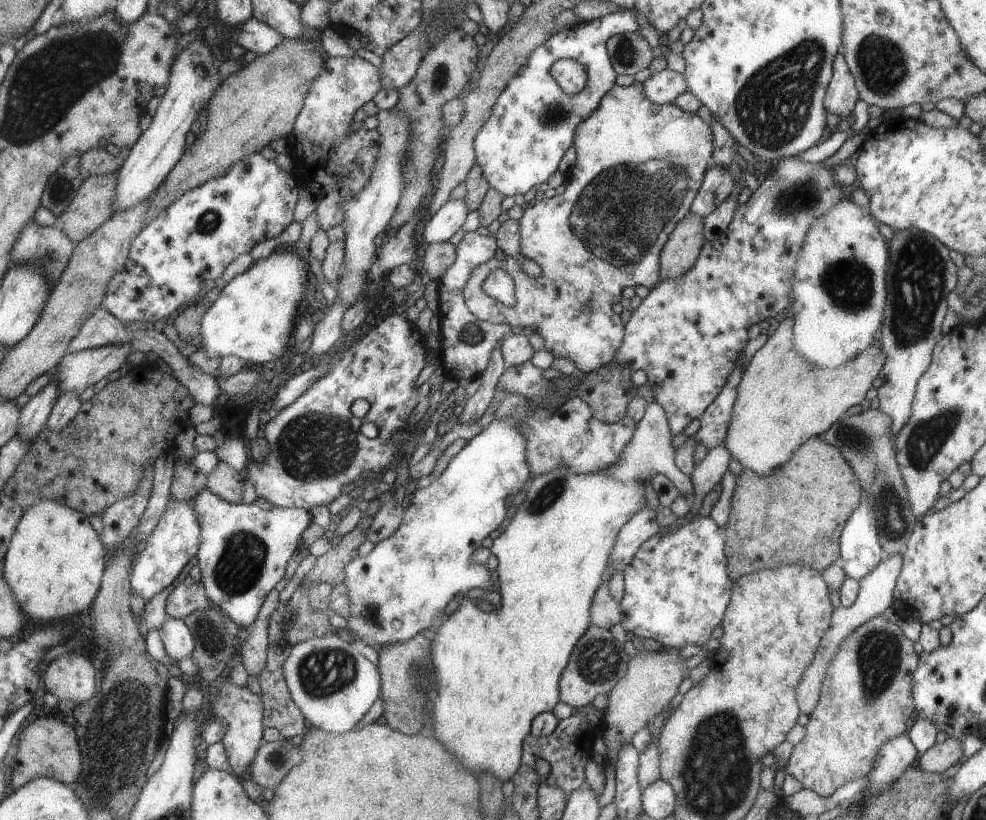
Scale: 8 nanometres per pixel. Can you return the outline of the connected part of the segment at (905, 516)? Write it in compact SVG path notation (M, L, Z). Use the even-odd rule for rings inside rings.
M879 409L862 410L859 414L847 416L844 415L835 421L829 430L825 430L823 439L825 443L837 447L840 453L844 455L844 459L850 464L851 470L860 479L860 489L863 495L869 496L872 499L872 510L877 514L877 530L881 530L881 546L885 546L885 556L893 553L901 553L906 542L908 541L911 526L916 522L912 515L912 510L909 504L905 504L906 486L903 482L899 467L896 461L896 453L894 450L894 440L890 437L890 426L892 420L883 414Z

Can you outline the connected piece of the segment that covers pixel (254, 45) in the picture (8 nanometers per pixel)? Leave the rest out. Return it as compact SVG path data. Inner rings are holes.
M255 15L243 23L240 29L232 30L232 40L257 55L267 54L271 49L277 48L281 39L283 38L280 32L255 18Z

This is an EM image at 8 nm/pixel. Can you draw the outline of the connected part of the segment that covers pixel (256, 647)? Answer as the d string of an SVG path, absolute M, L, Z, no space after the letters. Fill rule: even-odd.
M273 589L261 607L261 612L254 622L252 633L248 636L247 641L239 647L238 654L247 674L257 677L258 680L261 673L267 668L269 658L269 616L278 609L279 605L279 590Z

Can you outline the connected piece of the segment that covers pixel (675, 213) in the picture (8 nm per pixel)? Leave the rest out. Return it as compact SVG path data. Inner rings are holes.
M634 81L629 86L620 87L612 86L612 88L604 94L600 104L588 114L587 117L581 119L579 125L576 126L575 140L573 148L575 150L575 161L565 174L565 184L563 194L554 195L552 198L535 201L523 210L519 222L520 235L520 252L517 257L505 257L503 262L499 264L501 268L509 274L514 282L515 304L512 307L503 307L501 303L497 303L494 298L487 296L482 289L482 282L487 276L487 262L482 262L481 266L474 266L468 280L465 281L462 295L465 306L481 321L487 321L491 324L507 323L513 326L522 327L529 326L534 329L533 333L539 334L544 340L544 349L547 350L554 358L566 358L573 362L576 370L583 373L594 371L601 365L611 361L616 350L620 346L620 342L624 336L624 326L621 324L619 315L613 313L611 306L615 302L621 300L621 290L625 286L645 286L652 289L660 280L660 253L663 250L665 241L671 236L671 232L676 228L677 224L683 220L684 216L691 209L691 204L695 200L697 192L704 178L705 169L710 163L712 151L712 134L711 129L703 120L699 120L696 113L689 114L681 110L673 103L658 105L652 103L644 94L643 83ZM519 258L527 258L533 260L541 269L540 276L530 277L521 271L519 267Z

